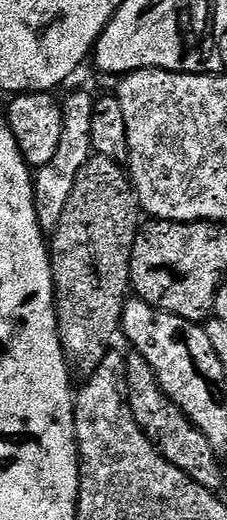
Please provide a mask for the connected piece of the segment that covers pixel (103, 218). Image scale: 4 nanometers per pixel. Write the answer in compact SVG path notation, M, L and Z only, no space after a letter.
M90 157L75 179L75 187L57 229L51 233L49 251L49 259L53 263L53 296L57 302L57 334L61 337L65 360L74 374L95 372L99 363L103 363L105 356L111 352L109 340L118 336L121 313L131 293L131 251L142 224L141 217L143 213L137 204L137 194L133 192L128 172L118 162L106 157Z

